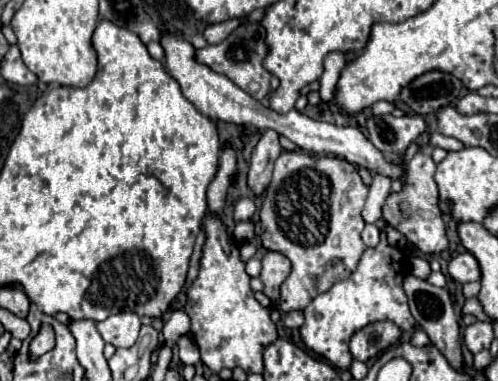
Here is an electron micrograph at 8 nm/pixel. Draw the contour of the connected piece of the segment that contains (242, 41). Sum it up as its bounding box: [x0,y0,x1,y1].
[197,22,271,100]

